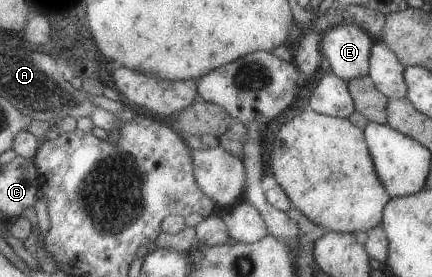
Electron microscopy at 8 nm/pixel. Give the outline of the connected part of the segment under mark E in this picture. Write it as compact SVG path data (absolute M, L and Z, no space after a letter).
M343 22L324 32L322 55L329 61L332 72L349 82L370 74L370 52L374 43L368 32Z

